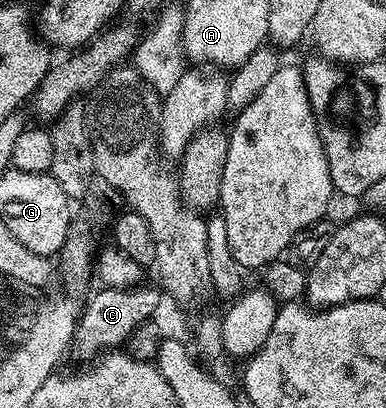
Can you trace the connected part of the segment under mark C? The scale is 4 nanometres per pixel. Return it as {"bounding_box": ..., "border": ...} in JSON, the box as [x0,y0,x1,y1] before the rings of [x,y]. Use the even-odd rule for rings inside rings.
{"bounding_box":[73,285,161,361],"border":[[[140,285],[130,287],[128,291],[112,287],[99,289],[99,292],[82,308],[73,336],[73,351],[76,351],[81,358],[87,359],[83,361],[91,361],[126,344],[133,329],[137,329],[154,316],[151,314],[154,313],[155,306],[159,303],[159,295],[161,296],[160,288],[155,287]]]}

